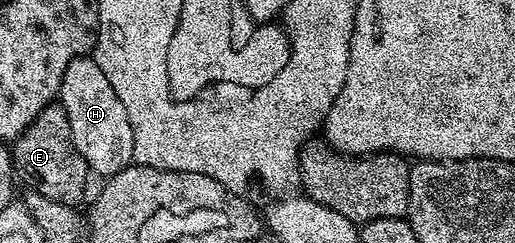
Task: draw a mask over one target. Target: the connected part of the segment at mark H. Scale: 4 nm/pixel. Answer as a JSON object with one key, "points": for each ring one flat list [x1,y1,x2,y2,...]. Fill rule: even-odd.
{"points":[[94,57,75,58,69,68,65,68,57,102,65,108,65,116,69,116,73,144,77,152,81,152,88,171,95,173,96,170,102,176,110,176,132,165,135,133,129,124,129,116,125,116,125,104,117,100,113,84,109,84]]}

